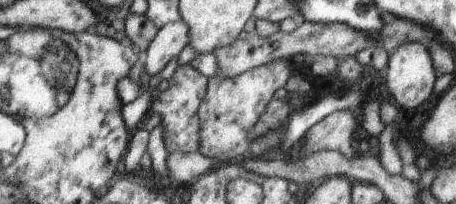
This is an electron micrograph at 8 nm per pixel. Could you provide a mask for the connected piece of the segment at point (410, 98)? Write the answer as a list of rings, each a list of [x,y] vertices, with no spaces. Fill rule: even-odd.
[[[405,43],[393,49],[393,53],[388,55],[387,67],[383,70],[385,85],[390,95],[390,100],[395,106],[403,109],[415,109],[423,101],[428,99],[432,93],[435,73],[433,73],[433,63],[424,44]]]

